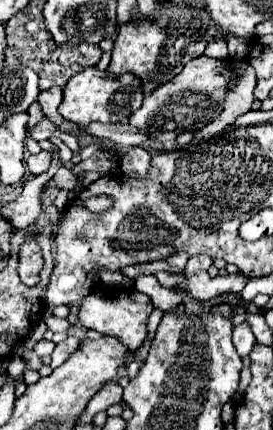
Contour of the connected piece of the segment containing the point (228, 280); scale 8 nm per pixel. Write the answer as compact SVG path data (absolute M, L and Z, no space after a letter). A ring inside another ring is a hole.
M200 272L194 276L186 276L186 282L180 284L180 288L186 290L194 300L210 300L222 292L240 294L248 282L250 282L250 276L244 272L216 276L216 278L210 278L208 272Z

